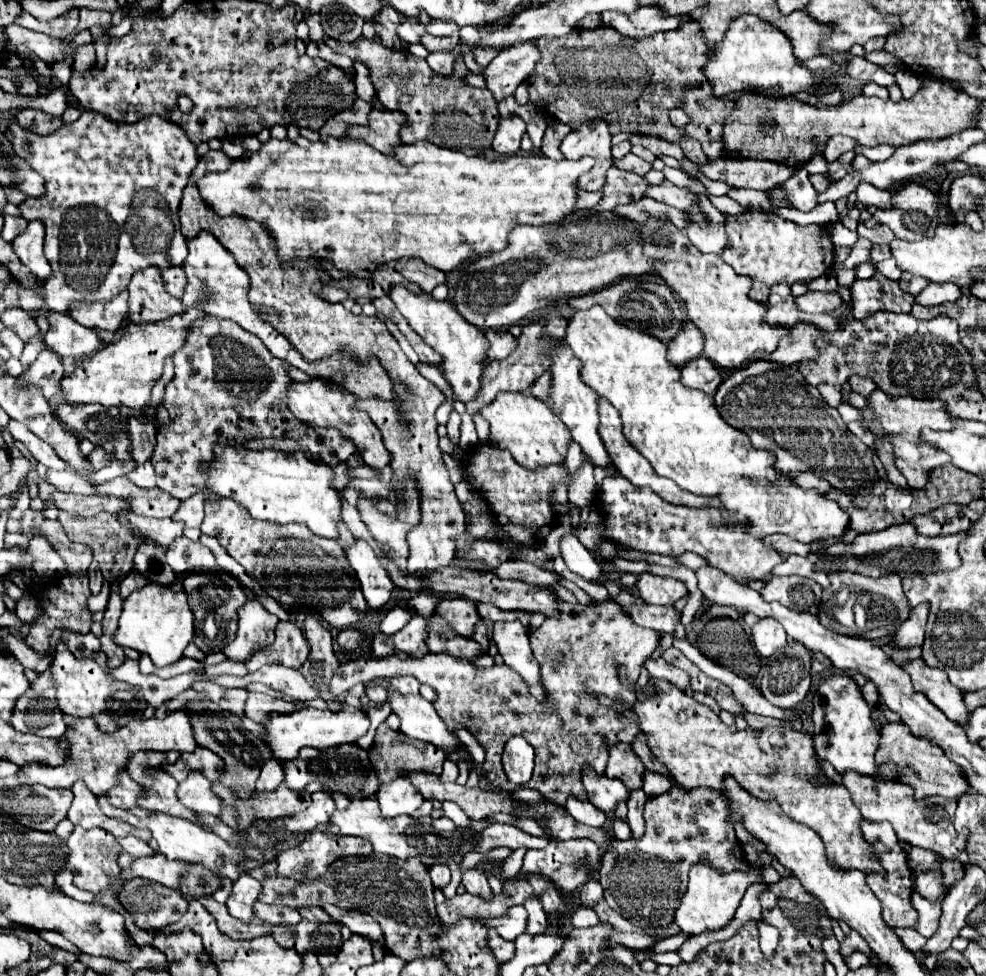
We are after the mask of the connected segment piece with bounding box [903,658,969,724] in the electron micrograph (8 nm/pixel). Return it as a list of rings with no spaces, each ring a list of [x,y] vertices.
[[[921,658],[907,662],[903,670],[911,676],[913,688],[925,694],[927,700],[931,700],[949,720],[955,720],[959,724],[969,722],[969,712],[963,704],[963,692],[949,682],[943,670],[929,668]]]

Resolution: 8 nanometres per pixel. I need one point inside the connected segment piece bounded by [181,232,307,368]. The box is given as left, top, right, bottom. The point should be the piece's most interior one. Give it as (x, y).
(217, 285)

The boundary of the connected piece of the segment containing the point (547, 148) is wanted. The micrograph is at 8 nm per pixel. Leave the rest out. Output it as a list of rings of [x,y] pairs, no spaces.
[[[557,122],[553,128],[547,128],[547,130],[545,130],[545,136],[543,136],[541,152],[543,152],[545,156],[549,156],[551,160],[561,160],[563,154],[561,154],[561,150],[559,150],[559,146],[561,146],[563,138],[565,138],[569,132],[571,132],[571,128],[569,128],[567,124],[561,124],[561,122]]]

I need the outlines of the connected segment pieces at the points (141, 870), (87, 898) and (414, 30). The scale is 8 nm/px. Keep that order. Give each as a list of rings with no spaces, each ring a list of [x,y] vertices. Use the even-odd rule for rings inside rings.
[[[157,852],[153,856],[135,858],[129,868],[121,870],[123,872],[121,878],[123,880],[145,878],[145,880],[159,882],[159,884],[163,884],[167,888],[175,888],[175,876],[179,876],[179,868],[183,868],[183,862],[167,860],[161,852]]]
[[[63,868],[59,874],[55,874],[55,886],[59,890],[63,890],[67,896],[75,898],[75,900],[81,900],[81,902],[93,902],[95,900],[95,894],[93,892],[87,892],[87,890],[81,890],[73,884],[73,874]]]
[[[403,18],[403,24],[397,28],[397,36],[403,40],[403,42],[407,42],[407,44],[411,44],[411,42],[419,42],[419,36],[425,32],[425,26],[423,26],[423,22],[407,22],[407,20],[419,20],[419,18]]]

